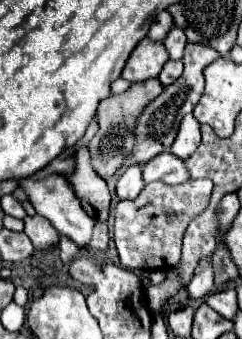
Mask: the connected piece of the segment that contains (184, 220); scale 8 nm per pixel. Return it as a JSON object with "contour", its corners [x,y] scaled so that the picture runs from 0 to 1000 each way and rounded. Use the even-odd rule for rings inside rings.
{"contour":[[[785,528],[752,546],[612,540],[562,587],[496,593],[471,652],[471,717],[496,752],[496,776],[537,799],[694,794],[727,782],[744,770],[769,670],[860,611],[868,575],[876,534]]]}

